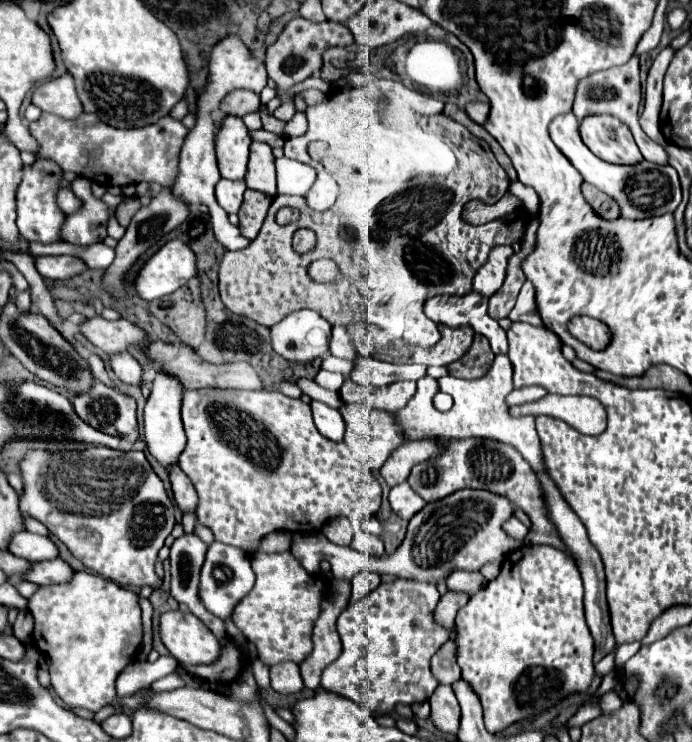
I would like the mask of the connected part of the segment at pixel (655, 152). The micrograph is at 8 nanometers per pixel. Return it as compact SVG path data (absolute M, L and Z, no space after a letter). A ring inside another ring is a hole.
M632 56L626 64L622 66L614 66L614 68L608 68L608 70L602 70L602 72L596 72L592 76L588 76L588 80L582 80L580 82L580 88L576 92L576 104L574 104L574 116L578 120L584 120L588 116L594 116L594 114L610 114L610 116L616 116L620 118L622 122L626 122L636 138L636 144L642 152L642 156L654 164L666 164L668 162L668 156L666 156L666 150L652 142L640 128L638 124L638 104L642 100L642 92L640 92L640 66L638 66L638 56Z

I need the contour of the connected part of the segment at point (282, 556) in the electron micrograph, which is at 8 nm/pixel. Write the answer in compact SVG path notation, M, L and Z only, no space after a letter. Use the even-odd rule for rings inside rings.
M290 552L252 554L252 570L256 574L256 584L236 606L232 622L246 640L256 646L258 658L268 668L288 660L296 664L304 662L312 652L312 628L322 612L330 582L318 574L306 572Z

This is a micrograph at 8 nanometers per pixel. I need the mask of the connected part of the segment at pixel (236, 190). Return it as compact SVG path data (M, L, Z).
M220 180L216 184L216 200L228 214L238 214L240 204L244 196L244 182L232 182L232 180Z

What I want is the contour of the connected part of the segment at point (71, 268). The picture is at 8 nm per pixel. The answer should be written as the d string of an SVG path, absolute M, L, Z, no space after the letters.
M40 256L36 258L36 270L44 278L66 280L88 270L86 262L76 256Z

